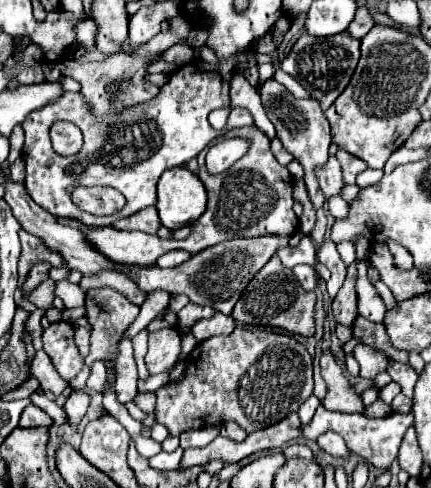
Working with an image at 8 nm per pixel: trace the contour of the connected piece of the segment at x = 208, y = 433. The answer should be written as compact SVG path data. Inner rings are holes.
M206 426L206 428L200 428L200 430L182 432L182 436L180 436L180 448L186 450L186 448L198 448L198 446L210 444L210 440L214 440L218 434L220 434L218 426Z

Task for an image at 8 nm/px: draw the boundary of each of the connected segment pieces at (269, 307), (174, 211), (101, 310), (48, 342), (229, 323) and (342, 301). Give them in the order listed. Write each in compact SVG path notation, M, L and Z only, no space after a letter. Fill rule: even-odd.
M274 256L246 286L240 300L232 310L232 318L244 326L272 326L290 336L314 336L314 304L316 294L306 292L290 268L284 268L278 256Z
M170 168L158 180L156 208L166 228L176 230L188 226L206 210L206 188L188 168Z
M92 288L92 290L88 290L84 308L86 308L84 316L86 316L88 324L90 324L90 354L86 358L86 364L92 366L96 360L110 362L112 364L112 372L116 374L114 364L116 364L116 356L118 356L118 340L122 338L126 328L134 322L134 318L138 316L140 308L136 304L132 304L130 300L126 300L114 288Z
M68 322L50 324L48 328L44 328L42 342L44 342L44 352L50 356L62 380L70 382L84 366L84 360L76 350L74 328Z
M214 314L212 318L206 318L206 320L200 320L198 324L194 324L192 336L196 338L196 342L202 342L202 340L218 336L218 334L232 334L234 326L236 326L236 322L230 316Z
M356 264L348 266L346 280L340 288L340 292L332 300L332 312L336 322L350 326L354 322L354 316L358 316L356 310Z

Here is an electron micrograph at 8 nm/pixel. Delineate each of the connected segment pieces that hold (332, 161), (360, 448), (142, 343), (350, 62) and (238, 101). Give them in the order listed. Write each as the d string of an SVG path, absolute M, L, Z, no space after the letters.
M336 156L328 158L326 168L318 168L318 182L320 182L320 188L326 196L326 200L332 196L338 196L342 192L342 188L346 184L342 180L342 172L340 172L340 164L338 164Z
M318 406L314 418L310 424L302 426L302 436L316 440L326 430L334 430L340 434L348 446L350 452L358 454L368 462L370 466L376 466L380 470L388 470L392 460L398 456L398 448L402 444L404 432L412 424L412 414L392 414L386 418L366 418L364 414L342 414L342 412L330 412L324 406Z
M143 329L140 331L140 334L136 334L136 336L132 338L132 342L134 342L134 359L138 376L148 376L146 366L144 366L144 356L146 356L148 351L148 335L149 332L146 329Z
M348 30L328 36L328 38L316 38L316 36L306 36L302 34L296 44L292 46L290 54L282 62L282 70L290 76L294 76L308 92L312 98L320 102L324 110L332 106L332 102L342 94L342 90L348 86L356 64L360 58L360 40L352 38Z
M236 74L232 78L232 88L230 88L230 98L232 98L232 104L234 106L242 106L242 108L248 108L254 123L260 128L267 136L272 140L276 136L274 125L266 116L264 112L264 106L260 102L260 94L258 90L242 76L242 74Z

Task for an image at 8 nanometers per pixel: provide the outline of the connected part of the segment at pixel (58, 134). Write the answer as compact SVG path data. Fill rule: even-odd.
M56 122L54 128L50 130L50 136L52 136L54 150L58 154L74 154L82 146L82 132L78 132L74 124Z

